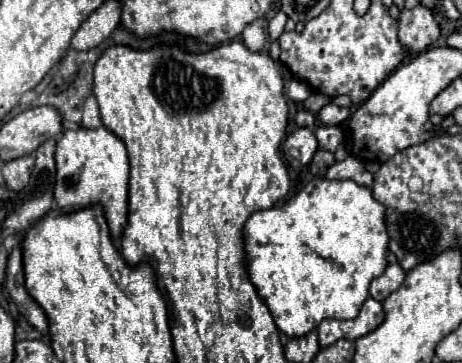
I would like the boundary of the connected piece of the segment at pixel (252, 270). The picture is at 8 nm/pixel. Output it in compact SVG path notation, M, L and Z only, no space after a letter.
M316 177L312 179L298 195L294 195L292 199L266 209L266 211L256 211L244 225L242 229L242 239L244 239L244 267L248 273L250 283L256 287L260 299L268 305L276 327L288 337L304 337L308 335L312 329L318 327L320 321L324 319L352 319L356 317L356 313L360 311L360 305L368 299L368 287L370 281L380 277L386 269L386 251L388 251L388 233L386 233L386 225L384 225L384 207L372 197L372 191L368 187L360 187L354 181L346 179L346 181L328 181L324 177Z

